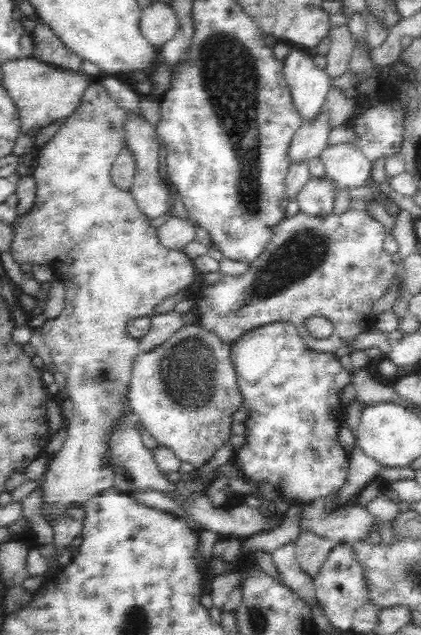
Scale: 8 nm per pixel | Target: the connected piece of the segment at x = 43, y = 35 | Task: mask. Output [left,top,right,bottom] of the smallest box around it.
[32,20,83,73]

